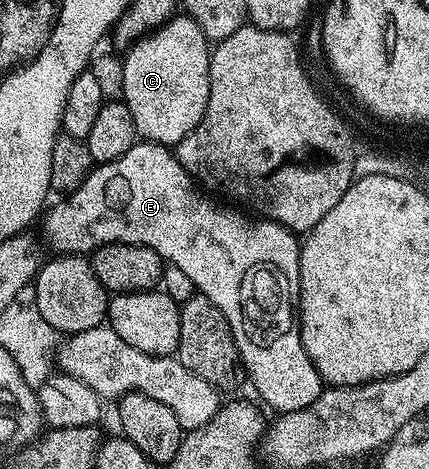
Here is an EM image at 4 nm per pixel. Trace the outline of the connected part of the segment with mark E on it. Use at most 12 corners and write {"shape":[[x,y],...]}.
{"shape":[[172,147],[96,165],[43,221],[61,254],[155,250],[223,310],[260,403],[323,381],[301,244],[208,198]]}

